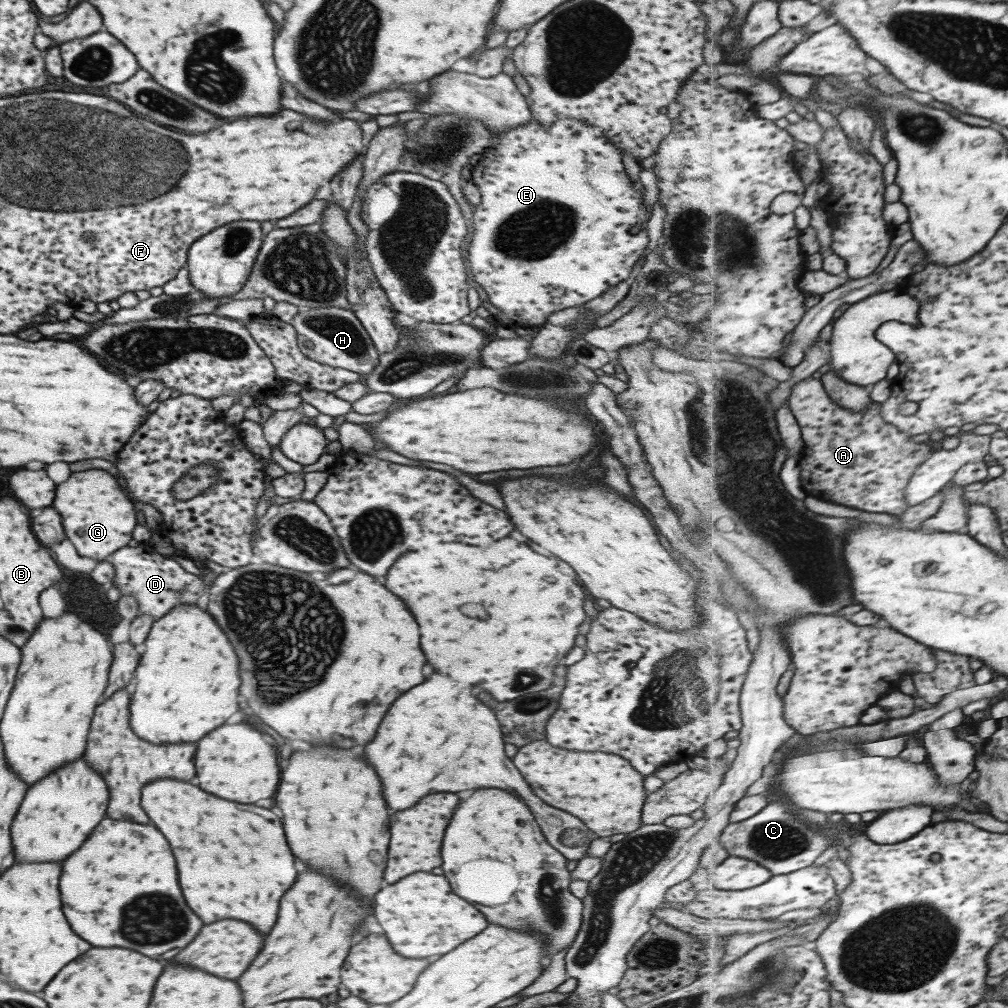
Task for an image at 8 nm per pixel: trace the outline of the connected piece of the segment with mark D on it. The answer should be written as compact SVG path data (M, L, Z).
M145 541L138 542L135 547L124 546L115 552L112 552L107 558L113 568L115 574L110 584L116 584L119 588L120 596L129 595L137 601L138 614L149 615L153 620L160 619L166 612L169 612L177 605L195 605L195 601L203 594L203 586L205 585L201 577L191 574L179 567L179 564L168 556L163 556L154 551Z

